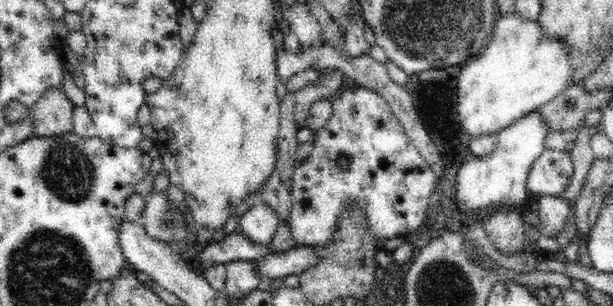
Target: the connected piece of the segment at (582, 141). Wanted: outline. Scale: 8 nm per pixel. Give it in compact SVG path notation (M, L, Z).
M581 126L578 131L573 133L573 144L571 149L572 163L574 171L570 185L566 187L566 191L560 193L561 199L569 206L575 207L580 190L582 189L587 171L592 167L596 156L590 147L590 138L596 134L595 126Z

